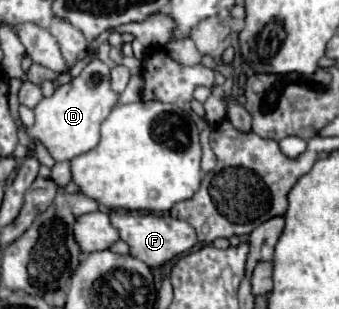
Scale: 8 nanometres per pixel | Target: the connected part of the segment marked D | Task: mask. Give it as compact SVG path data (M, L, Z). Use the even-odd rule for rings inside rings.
M92 59L78 77L58 85L54 95L44 97L38 103L34 109L36 123L28 133L38 137L56 161L70 161L72 157L96 147L100 139L102 119L106 119L112 107L116 107L118 97L120 95L116 95L116 91L110 87L110 67L100 59Z

